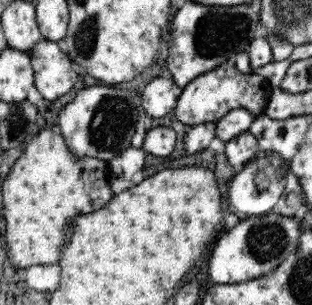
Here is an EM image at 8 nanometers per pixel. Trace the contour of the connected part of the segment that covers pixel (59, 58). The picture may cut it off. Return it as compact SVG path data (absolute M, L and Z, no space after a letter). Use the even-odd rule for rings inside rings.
M42 39L28 52L34 71L35 87L45 100L56 100L70 92L78 80L72 72L72 62L63 44Z

